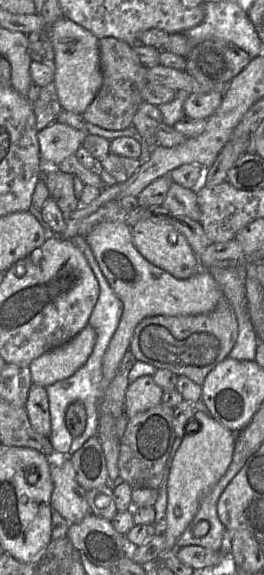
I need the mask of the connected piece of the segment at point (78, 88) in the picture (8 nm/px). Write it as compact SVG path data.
M62 18L49 29L54 48L55 85L59 103L63 110L83 114L95 98L103 83L100 69L98 40L90 31L75 22Z

